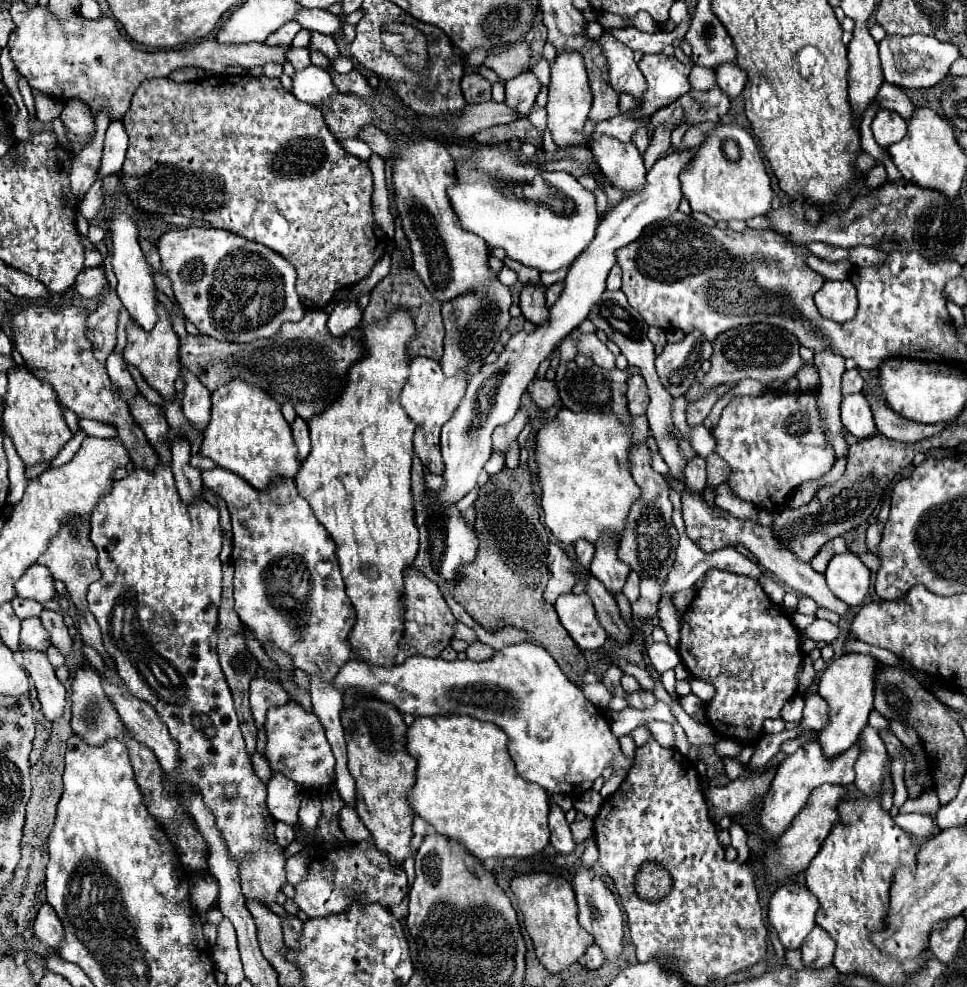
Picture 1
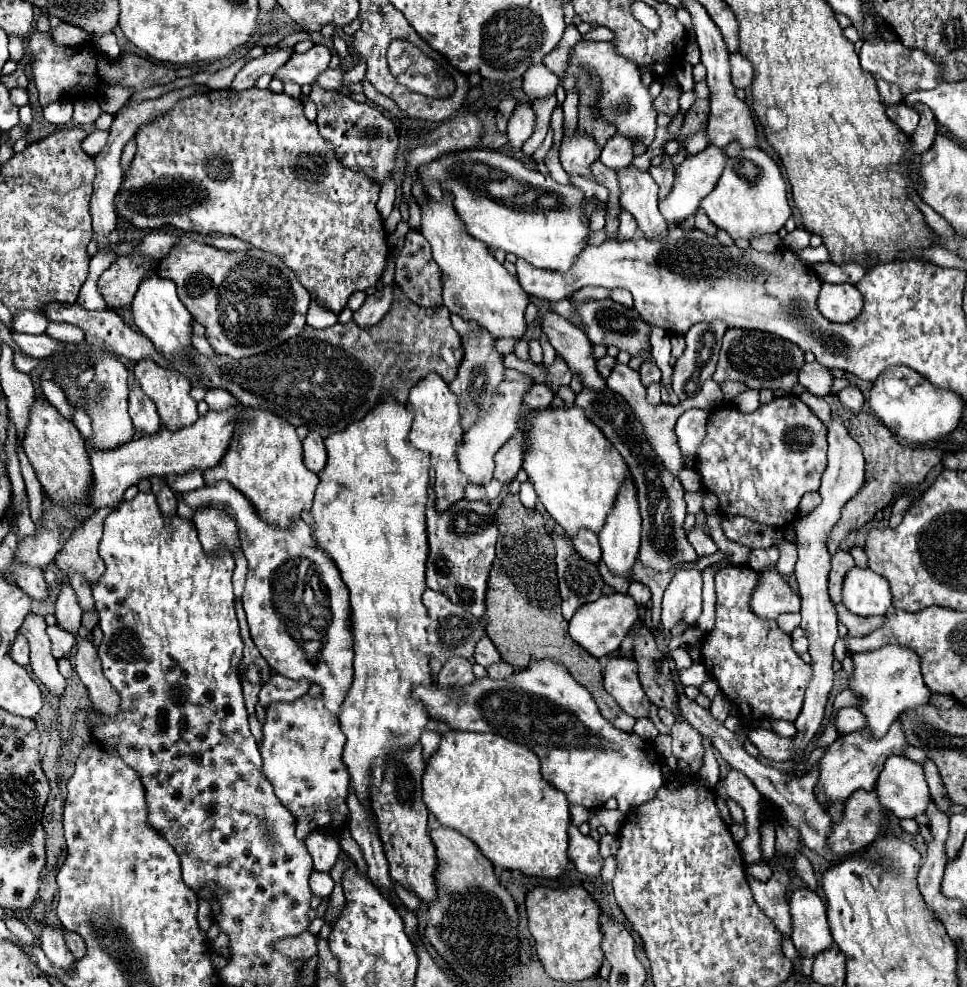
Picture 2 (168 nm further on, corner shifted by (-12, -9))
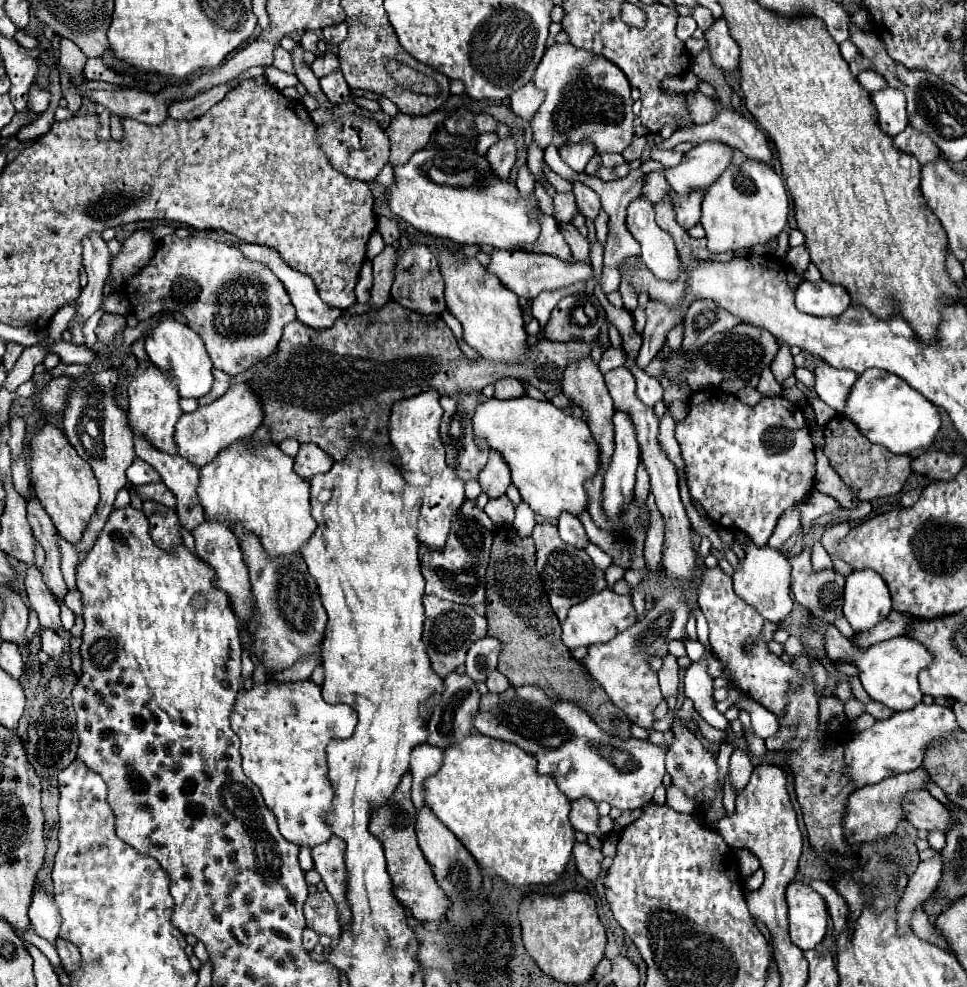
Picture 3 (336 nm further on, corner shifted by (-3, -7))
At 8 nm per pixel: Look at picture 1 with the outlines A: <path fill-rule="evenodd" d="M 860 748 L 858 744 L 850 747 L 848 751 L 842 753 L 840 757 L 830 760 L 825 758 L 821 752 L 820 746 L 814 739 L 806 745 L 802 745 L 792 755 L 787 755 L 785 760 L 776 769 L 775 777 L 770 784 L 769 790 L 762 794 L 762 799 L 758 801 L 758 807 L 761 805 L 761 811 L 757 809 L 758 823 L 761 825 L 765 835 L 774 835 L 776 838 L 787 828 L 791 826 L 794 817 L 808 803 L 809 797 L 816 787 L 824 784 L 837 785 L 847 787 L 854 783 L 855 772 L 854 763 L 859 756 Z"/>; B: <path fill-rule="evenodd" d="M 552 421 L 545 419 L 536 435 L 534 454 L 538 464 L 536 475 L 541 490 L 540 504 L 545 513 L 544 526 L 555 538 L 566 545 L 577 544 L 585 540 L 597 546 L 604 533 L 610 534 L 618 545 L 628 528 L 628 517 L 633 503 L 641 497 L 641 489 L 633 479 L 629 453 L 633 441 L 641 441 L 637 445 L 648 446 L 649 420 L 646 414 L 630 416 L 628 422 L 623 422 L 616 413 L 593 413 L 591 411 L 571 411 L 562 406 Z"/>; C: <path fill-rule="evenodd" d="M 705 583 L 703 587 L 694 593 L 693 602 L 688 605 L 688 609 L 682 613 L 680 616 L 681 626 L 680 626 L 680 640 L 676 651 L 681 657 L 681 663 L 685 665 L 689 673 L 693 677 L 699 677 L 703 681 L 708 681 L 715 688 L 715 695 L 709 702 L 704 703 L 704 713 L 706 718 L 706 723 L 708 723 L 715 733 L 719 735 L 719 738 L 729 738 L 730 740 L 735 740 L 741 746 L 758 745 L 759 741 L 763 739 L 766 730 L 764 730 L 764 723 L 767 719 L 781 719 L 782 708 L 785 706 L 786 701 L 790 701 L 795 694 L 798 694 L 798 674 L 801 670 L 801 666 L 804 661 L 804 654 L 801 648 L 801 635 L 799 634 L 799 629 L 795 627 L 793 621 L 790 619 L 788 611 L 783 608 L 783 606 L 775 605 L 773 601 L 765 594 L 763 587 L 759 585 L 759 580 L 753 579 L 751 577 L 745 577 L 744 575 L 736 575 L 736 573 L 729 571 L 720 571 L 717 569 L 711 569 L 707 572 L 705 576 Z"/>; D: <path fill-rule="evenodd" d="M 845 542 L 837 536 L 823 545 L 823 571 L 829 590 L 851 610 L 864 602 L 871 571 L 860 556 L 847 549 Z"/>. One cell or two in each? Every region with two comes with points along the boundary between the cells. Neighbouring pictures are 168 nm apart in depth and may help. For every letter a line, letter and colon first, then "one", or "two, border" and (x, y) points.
A: one
B: one
C: one
D: two, border (846, 548), (844, 551), (838, 552), (826, 564), (825, 571)

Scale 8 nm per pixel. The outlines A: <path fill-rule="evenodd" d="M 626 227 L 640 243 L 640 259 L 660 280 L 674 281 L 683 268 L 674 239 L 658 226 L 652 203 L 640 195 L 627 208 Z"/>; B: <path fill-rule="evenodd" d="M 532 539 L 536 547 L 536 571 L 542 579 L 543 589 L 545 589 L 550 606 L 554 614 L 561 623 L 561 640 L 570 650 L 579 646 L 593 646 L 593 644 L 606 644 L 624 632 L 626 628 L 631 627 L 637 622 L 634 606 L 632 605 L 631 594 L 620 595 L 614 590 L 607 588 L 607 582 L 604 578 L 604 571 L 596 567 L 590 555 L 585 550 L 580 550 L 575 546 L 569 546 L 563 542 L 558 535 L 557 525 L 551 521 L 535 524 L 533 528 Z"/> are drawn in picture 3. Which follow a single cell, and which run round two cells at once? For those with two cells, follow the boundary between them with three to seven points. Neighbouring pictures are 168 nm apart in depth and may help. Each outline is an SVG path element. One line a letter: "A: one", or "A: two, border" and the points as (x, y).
A: one
B: two, border (606, 588), (596, 591), (576, 603), (567, 612), (565, 620), (561, 623)

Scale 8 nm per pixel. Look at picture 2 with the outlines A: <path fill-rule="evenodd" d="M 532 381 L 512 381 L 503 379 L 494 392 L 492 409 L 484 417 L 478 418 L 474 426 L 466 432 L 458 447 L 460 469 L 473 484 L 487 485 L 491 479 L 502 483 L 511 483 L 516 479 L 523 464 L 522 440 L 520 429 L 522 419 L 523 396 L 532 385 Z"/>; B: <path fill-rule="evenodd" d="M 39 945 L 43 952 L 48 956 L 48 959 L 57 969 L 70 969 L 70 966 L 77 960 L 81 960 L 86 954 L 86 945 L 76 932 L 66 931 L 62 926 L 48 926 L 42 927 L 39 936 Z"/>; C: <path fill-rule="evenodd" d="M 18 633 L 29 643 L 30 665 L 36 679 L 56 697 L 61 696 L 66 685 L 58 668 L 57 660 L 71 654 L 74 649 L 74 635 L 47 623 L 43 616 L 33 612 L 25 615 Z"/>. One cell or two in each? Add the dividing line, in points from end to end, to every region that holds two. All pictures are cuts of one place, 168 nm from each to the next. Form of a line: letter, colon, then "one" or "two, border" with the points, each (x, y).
A: two, border (520, 430), (494, 454), (493, 477)
B: two, border (65, 930), (63, 932), (65, 943), (75, 960)
C: two, border (47, 627), (45, 630), (50, 642), (51, 652), (57, 659)

